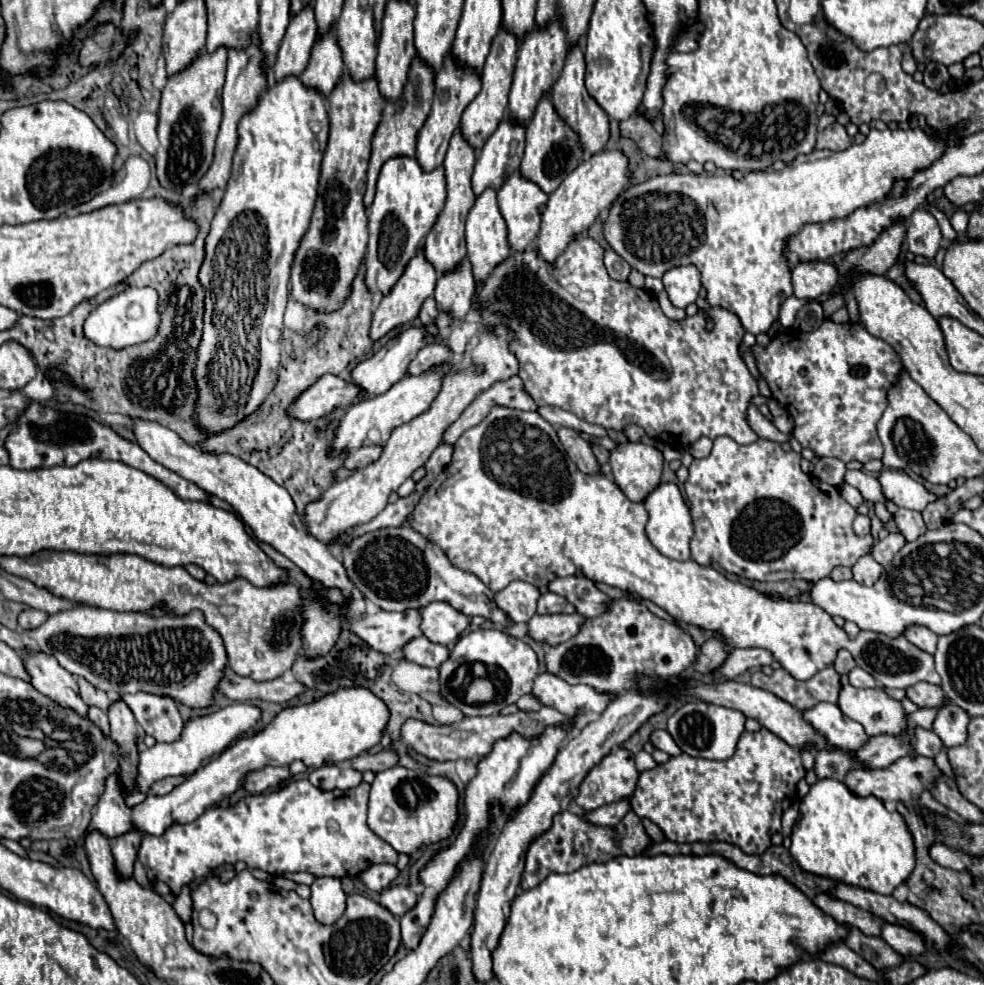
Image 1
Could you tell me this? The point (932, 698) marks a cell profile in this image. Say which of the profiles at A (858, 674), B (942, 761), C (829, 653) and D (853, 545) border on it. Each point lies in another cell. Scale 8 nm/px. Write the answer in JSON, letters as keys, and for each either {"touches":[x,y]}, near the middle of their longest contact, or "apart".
{"A":"apart","B":"apart","C":{"touches":[924,681]},"D":"apart"}

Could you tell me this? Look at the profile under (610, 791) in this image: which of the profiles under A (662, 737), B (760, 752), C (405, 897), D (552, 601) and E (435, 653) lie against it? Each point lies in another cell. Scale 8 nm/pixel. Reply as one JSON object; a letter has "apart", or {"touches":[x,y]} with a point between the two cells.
{"A":"apart","B":{"touches":[636,785]},"C":"apart","D":"apart","E":"apart"}

